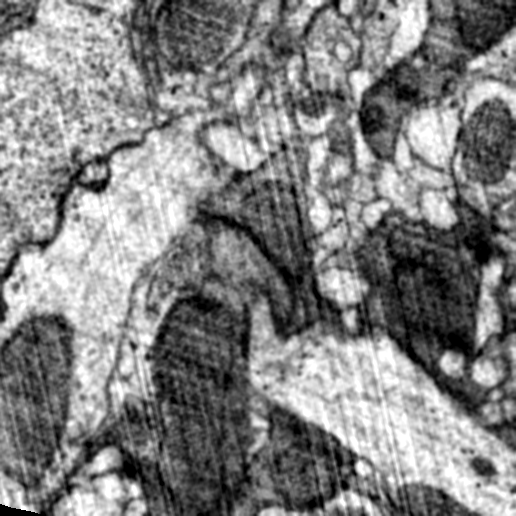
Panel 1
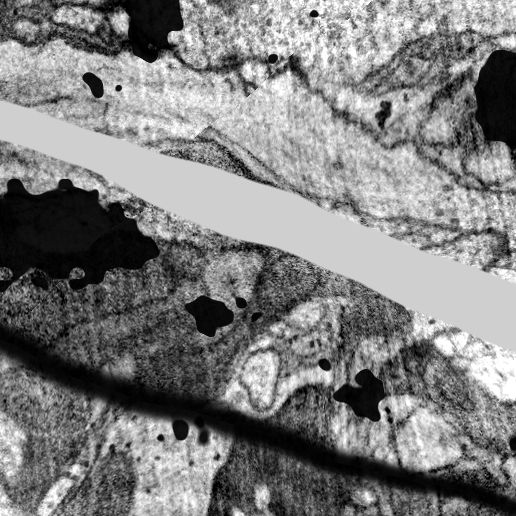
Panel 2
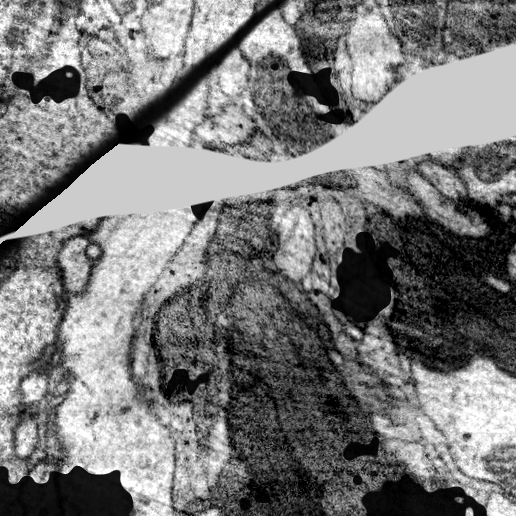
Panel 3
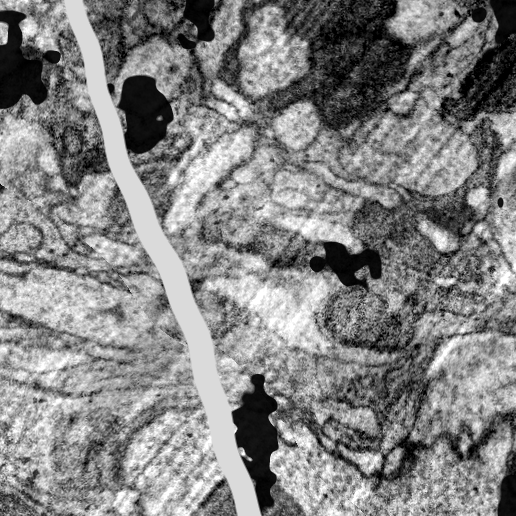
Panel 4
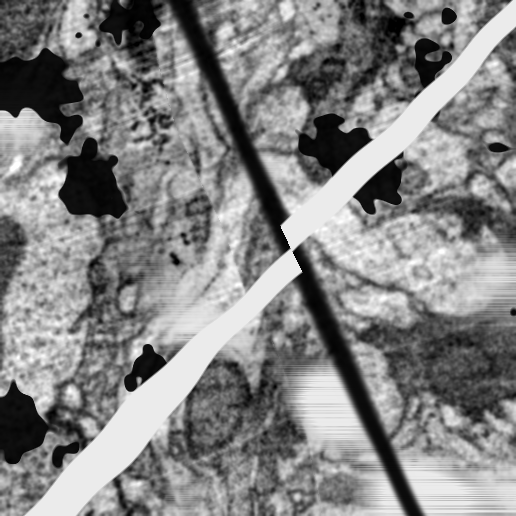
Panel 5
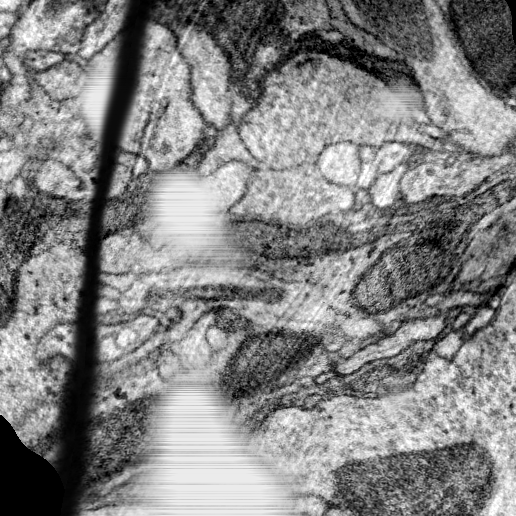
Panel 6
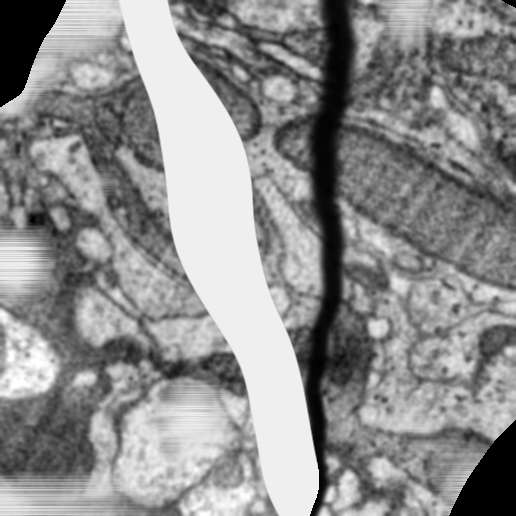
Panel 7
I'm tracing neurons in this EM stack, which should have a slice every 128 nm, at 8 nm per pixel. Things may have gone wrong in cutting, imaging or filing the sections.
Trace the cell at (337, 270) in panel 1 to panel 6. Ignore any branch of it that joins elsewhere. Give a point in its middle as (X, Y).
(211, 66)

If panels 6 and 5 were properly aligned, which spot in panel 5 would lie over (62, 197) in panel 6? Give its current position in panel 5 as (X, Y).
(382, 74)

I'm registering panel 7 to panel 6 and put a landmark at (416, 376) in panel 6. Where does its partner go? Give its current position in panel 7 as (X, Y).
(309, 34)

